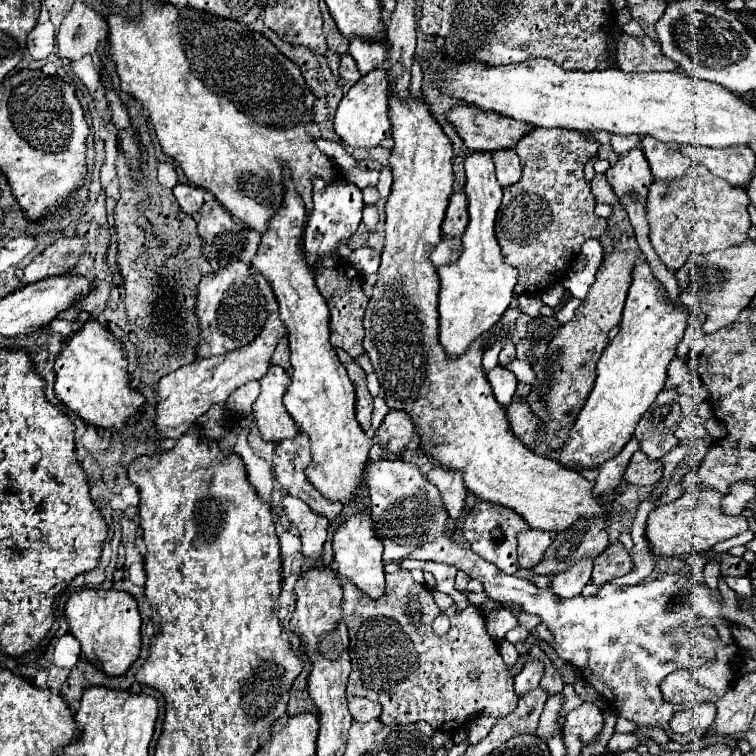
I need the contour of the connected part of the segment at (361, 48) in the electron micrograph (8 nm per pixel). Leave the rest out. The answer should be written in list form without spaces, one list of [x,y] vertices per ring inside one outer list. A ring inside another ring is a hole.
[[[353,38],[349,44],[349,54],[355,58],[359,72],[363,76],[385,64],[385,52],[387,52],[387,46],[379,40]]]

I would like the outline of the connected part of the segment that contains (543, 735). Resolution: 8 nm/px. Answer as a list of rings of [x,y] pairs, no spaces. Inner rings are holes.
[[[557,692],[557,694],[551,694],[545,702],[545,708],[543,708],[543,714],[539,718],[539,728],[537,728],[537,736],[541,740],[549,740],[553,736],[557,736],[561,730],[561,724],[559,724],[559,712],[561,712],[561,704],[563,704],[563,694]]]

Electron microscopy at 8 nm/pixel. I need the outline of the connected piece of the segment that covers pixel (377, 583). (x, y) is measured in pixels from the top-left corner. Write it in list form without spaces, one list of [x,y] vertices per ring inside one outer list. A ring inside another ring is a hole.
[[[357,512],[349,518],[343,518],[333,536],[333,550],[335,550],[337,572],[341,576],[351,578],[355,586],[361,588],[365,594],[369,594],[371,598],[379,598],[385,592],[385,572],[383,572],[383,560],[381,560],[383,544],[377,538],[375,522],[371,518],[373,516],[369,512]]]

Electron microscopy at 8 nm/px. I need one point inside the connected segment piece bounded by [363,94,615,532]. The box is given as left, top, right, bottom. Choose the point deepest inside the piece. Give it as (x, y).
(461, 426)

